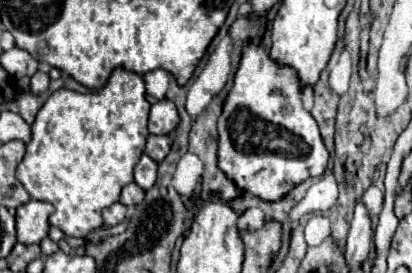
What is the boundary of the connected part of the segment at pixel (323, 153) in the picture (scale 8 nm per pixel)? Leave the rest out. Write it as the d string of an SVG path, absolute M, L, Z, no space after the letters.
M260 43L244 47L240 67L234 77L234 85L224 101L224 111L218 119L218 167L220 171L240 187L264 201L280 201L298 183L318 177L326 171L328 149L320 137L314 117L302 107L302 87L294 69L280 67L264 51Z

